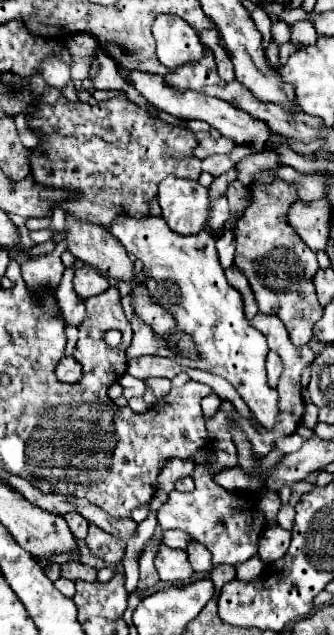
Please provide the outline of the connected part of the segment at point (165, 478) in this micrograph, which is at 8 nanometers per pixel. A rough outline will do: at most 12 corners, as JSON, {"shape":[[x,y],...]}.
{"shape":[[172,458],[158,476],[158,488],[174,490],[174,484],[192,476],[190,460]]}

